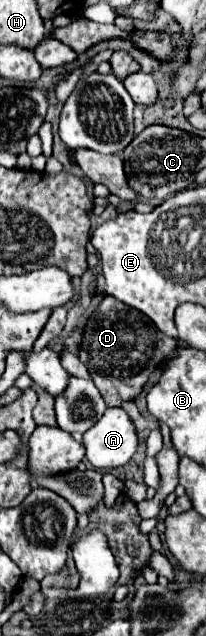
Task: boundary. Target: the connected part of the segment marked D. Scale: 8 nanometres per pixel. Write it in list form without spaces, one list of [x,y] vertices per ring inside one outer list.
[[[104,297],[84,325],[84,339],[78,357],[88,367],[94,383],[102,389],[108,407],[122,407],[124,401],[134,401],[152,371],[176,349],[176,339],[166,337],[138,309],[122,305],[114,297]]]

